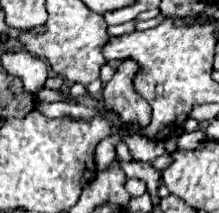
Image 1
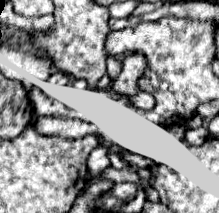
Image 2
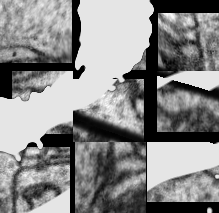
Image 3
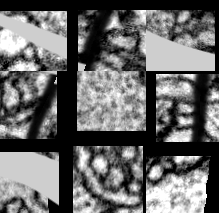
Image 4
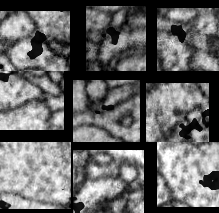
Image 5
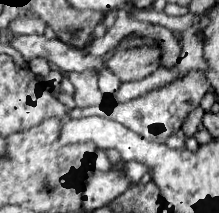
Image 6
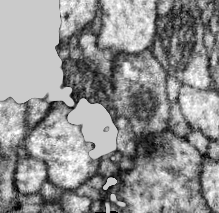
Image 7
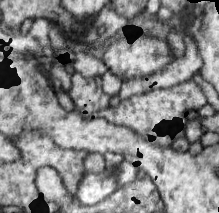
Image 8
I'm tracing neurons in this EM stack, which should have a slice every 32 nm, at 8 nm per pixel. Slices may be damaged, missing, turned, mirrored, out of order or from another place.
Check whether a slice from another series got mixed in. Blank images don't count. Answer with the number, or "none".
7

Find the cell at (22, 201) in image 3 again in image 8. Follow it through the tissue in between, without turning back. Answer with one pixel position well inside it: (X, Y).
(112, 84)

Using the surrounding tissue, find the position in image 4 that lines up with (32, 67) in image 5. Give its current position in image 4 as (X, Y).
(103, 151)

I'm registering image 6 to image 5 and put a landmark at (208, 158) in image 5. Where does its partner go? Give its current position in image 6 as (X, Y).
(203, 165)

